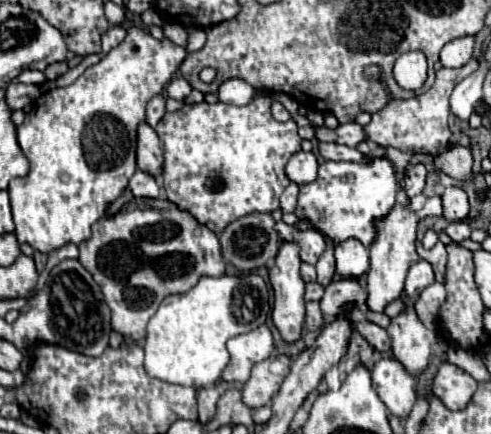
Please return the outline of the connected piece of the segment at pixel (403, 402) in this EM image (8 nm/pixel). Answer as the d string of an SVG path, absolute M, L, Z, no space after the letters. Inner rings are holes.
M381 358L373 368L373 386L389 412L397 418L407 418L415 400L417 378L405 370L395 358Z

